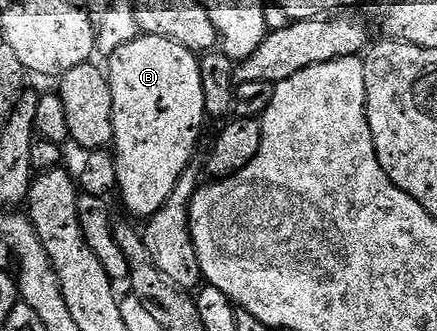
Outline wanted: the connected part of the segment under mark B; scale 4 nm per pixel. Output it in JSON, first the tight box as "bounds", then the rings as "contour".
{"bounds":[108,34,208,220],"contour":[[[142,34],[134,38],[128,44],[116,48],[116,52],[109,55],[110,70],[108,77],[110,79],[110,91],[112,92],[112,124],[114,125],[114,140],[112,143],[112,153],[116,160],[116,187],[117,197],[122,197],[122,202],[126,205],[126,210],[130,214],[135,214],[139,220],[151,218],[157,210],[172,196],[172,188],[180,180],[182,173],[186,171],[187,166],[195,161],[196,154],[194,149],[198,146],[198,141],[202,138],[202,125],[208,122],[206,109],[204,108],[204,83],[200,78],[200,58],[199,55],[193,54],[184,44],[176,44],[176,40],[164,40],[164,36],[152,36],[151,34]]]}

